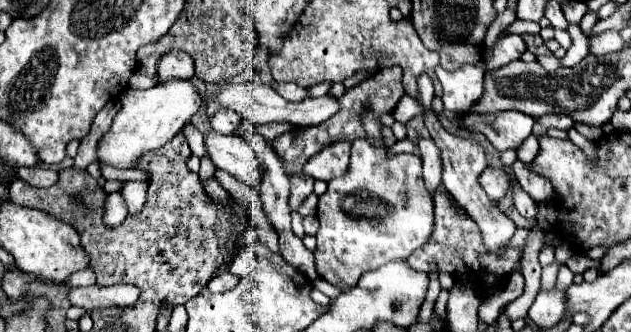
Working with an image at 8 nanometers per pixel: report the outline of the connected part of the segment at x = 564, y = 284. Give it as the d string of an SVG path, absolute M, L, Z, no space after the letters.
M560 265L556 289L562 289L562 291L566 291L566 289L568 289L572 283L574 283L574 273L572 273L572 271L570 271L566 265Z

